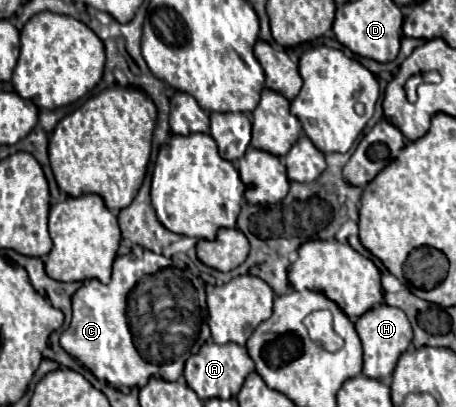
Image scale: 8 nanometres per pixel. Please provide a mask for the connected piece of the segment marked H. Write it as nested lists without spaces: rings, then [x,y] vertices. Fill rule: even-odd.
[[[379,304],[377,308],[365,312],[355,322],[355,330],[357,330],[357,334],[361,338],[361,344],[363,344],[363,374],[367,378],[387,382],[391,378],[395,366],[397,366],[399,356],[409,348],[411,338],[413,338],[413,330],[411,330],[411,324],[409,324],[407,316],[399,308]]]

